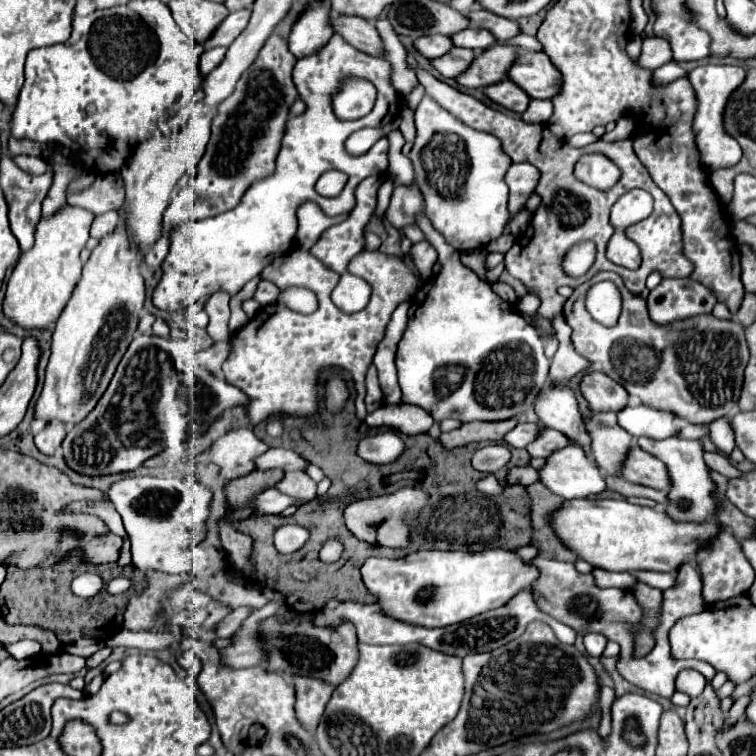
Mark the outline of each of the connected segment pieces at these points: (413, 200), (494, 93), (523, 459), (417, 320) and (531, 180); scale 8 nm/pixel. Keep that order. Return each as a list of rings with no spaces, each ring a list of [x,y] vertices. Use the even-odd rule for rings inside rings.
[[[395,187],[391,195],[391,203],[385,211],[385,219],[395,227],[403,229],[409,223],[415,223],[415,213],[423,209],[423,197],[417,187]]]
[[[499,81],[497,85],[489,85],[483,89],[483,93],[497,105],[505,107],[505,109],[511,109],[515,113],[523,113],[529,105],[529,97],[511,81]]]
[[[513,449],[513,455],[511,455],[511,461],[507,463],[507,467],[503,469],[511,469],[511,467],[525,467],[529,465],[529,453],[525,449]]]
[[[425,213],[417,215],[417,225],[425,233],[425,239],[437,249],[441,269],[413,295],[409,325],[397,347],[395,365],[403,403],[423,407],[435,421],[505,421],[521,415],[547,383],[549,359],[543,353],[541,337],[515,305],[497,297],[487,281],[459,261],[459,253],[431,227]]]
[[[513,163],[505,175],[505,181],[509,185],[509,213],[513,219],[517,215],[517,209],[525,209],[525,203],[533,189],[537,187],[537,169],[529,163]]]

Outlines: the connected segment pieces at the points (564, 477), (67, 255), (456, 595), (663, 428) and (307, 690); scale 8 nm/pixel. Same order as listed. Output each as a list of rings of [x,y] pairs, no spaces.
[[[579,445],[557,449],[545,459],[545,465],[537,473],[539,481],[563,499],[595,497],[605,489],[599,467],[585,457]]]
[[[67,203],[49,217],[41,217],[35,229],[35,245],[29,251],[23,251],[11,279],[7,283],[7,293],[3,301],[3,313],[11,317],[25,329],[45,329],[55,321],[63,307],[67,305],[79,277],[81,277],[81,259],[79,253],[89,239],[89,227],[95,215],[81,207],[69,207]]]
[[[505,549],[415,551],[401,559],[369,557],[361,567],[361,575],[385,615],[427,629],[461,623],[483,611],[501,607],[537,581],[537,569]]]
[[[647,405],[639,407],[625,407],[617,413],[619,425],[637,437],[651,437],[651,439],[667,439],[677,433],[675,415],[669,411],[657,411]]]
[[[293,677],[295,683],[295,713],[297,721],[305,725],[315,735],[315,729],[319,725],[319,719],[325,711],[325,705],[333,693],[333,685],[327,685],[319,679],[307,679],[307,677]]]

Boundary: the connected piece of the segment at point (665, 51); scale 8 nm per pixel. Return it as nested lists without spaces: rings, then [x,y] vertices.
[[[651,37],[651,39],[645,39],[643,41],[643,49],[641,49],[641,55],[639,59],[635,61],[635,65],[647,69],[647,71],[653,71],[665,63],[671,61],[671,47],[667,47],[667,41],[661,39],[661,37]]]

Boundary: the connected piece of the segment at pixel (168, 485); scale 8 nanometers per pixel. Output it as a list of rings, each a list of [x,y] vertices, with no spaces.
[[[125,477],[115,481],[109,491],[117,513],[123,519],[131,541],[133,563],[139,569],[161,573],[191,573],[189,547],[205,539],[205,519],[209,515],[211,491],[189,479],[157,479],[157,477]]]

